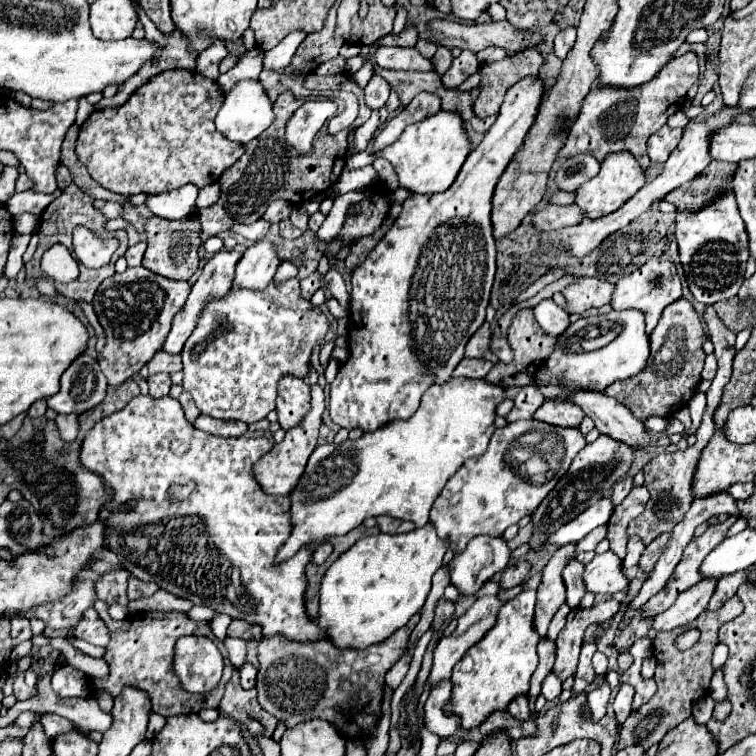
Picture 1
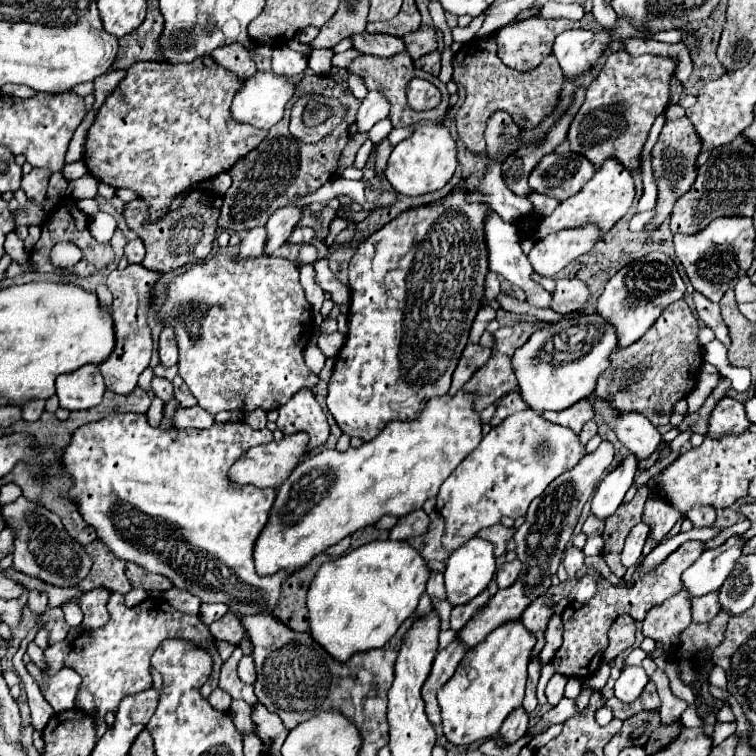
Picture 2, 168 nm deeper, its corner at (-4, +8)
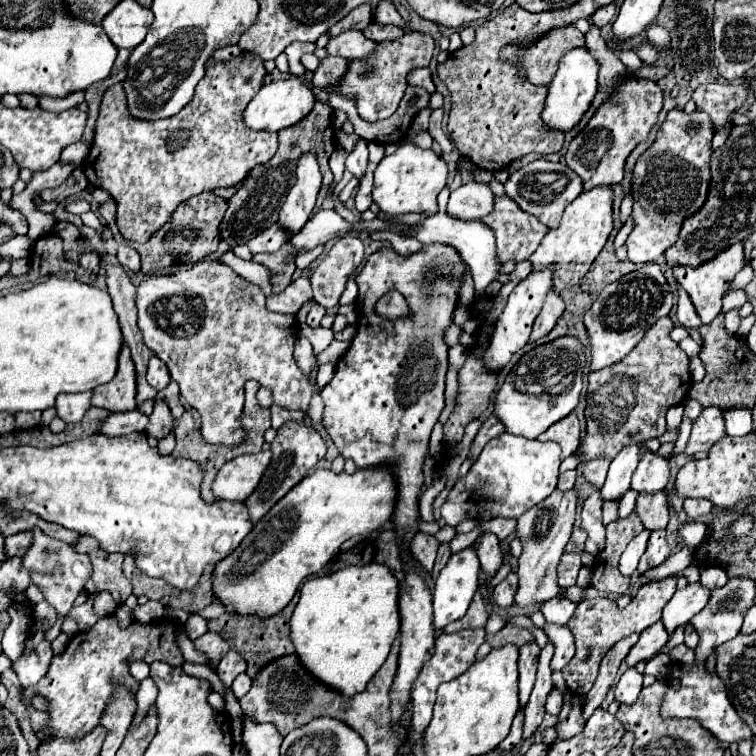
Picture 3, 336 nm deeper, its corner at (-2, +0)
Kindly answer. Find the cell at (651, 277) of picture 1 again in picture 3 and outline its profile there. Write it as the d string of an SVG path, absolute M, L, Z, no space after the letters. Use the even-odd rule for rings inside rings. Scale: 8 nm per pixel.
M648 262L642 268L608 284L584 316L584 324L592 342L590 370L600 370L622 360L644 338L646 330L658 318L668 316L674 302L676 296L672 292L672 286L668 284L660 264L656 262Z

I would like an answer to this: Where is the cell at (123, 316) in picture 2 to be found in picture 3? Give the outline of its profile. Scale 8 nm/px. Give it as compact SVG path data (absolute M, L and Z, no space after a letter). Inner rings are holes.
M122 344L122 352L118 356L118 372L116 376L98 386L92 396L92 406L106 408L110 412L126 412L136 408L136 372L134 372L132 356L128 346Z

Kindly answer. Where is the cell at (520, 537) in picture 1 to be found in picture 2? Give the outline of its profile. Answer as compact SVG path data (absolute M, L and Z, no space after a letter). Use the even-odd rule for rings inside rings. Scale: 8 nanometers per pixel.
M494 524L494 526L490 526L490 528L482 528L476 536L492 542L492 546L494 546L494 556L498 558L498 556L504 554L506 542L514 536L514 532L516 532L514 528L504 528L502 524Z

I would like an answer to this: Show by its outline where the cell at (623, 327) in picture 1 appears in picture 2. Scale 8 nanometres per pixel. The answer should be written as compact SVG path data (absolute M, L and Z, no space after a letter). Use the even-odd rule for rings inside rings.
M594 314L594 316L580 316L576 320L568 320L568 324L566 324L566 320L560 320L550 330L548 328L536 330L530 336L530 340L524 346L520 346L514 352L514 356L512 356L514 374L516 374L516 380L518 380L518 392L520 392L522 400L538 414L544 412L544 410L552 410L552 412L566 410L572 404L576 404L578 400L588 398L594 392L596 378L608 368L608 364L610 364L608 356L614 350L616 350L616 332L598 314ZM572 324L584 326L584 342L592 344L592 350L586 356L582 356L582 360L570 360L570 364L556 364L552 358L550 358L550 362L540 360L538 354L544 348L544 344L554 336L554 332L562 332L564 328L568 328Z

